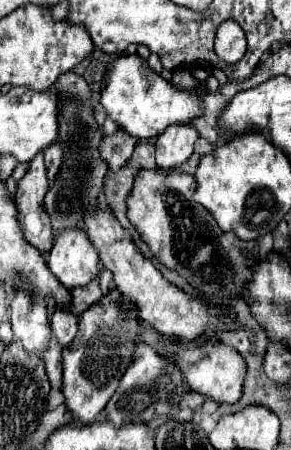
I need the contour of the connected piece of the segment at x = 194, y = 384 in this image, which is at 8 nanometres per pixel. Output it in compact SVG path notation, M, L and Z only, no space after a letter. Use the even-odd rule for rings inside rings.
M142 323L138 325L138 337L140 337L142 343L154 347L160 355L166 355L166 359L170 363L176 363L176 367L182 371L182 379L188 383L188 387L192 391L196 391L200 395L206 395L206 397L210 397L210 399L214 399L218 403L236 403L240 399L246 363L238 355L238 351L234 351L232 347L222 345L218 341L204 343L204 345L198 345L198 347L180 345L178 341L164 339L154 329L146 329ZM174 351L176 351L176 359L174 359Z

